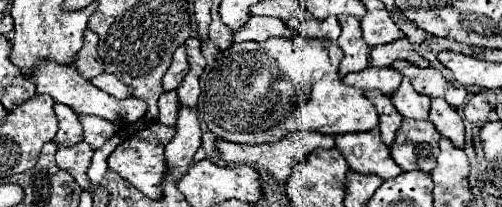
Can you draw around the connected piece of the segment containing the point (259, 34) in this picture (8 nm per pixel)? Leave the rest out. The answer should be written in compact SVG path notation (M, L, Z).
M251 16L241 30L235 32L233 40L235 42L245 42L245 40L255 40L263 42L267 38L295 38L295 32L289 30L279 18L267 18L267 16Z

